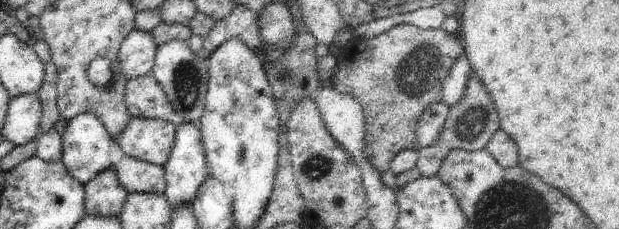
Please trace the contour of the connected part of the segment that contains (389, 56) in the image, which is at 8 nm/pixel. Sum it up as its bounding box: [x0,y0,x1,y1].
[331,24,449,172]

